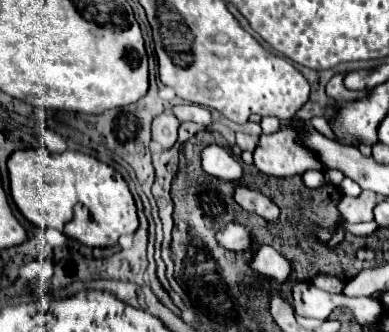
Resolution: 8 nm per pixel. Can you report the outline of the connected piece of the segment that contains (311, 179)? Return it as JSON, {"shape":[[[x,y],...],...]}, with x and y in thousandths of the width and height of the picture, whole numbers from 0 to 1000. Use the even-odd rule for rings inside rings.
{"shape":[[[787,515],[776,527],[776,545],[781,545],[781,563],[792,563],[792,569],[823,569],[838,551],[828,515]]]}

